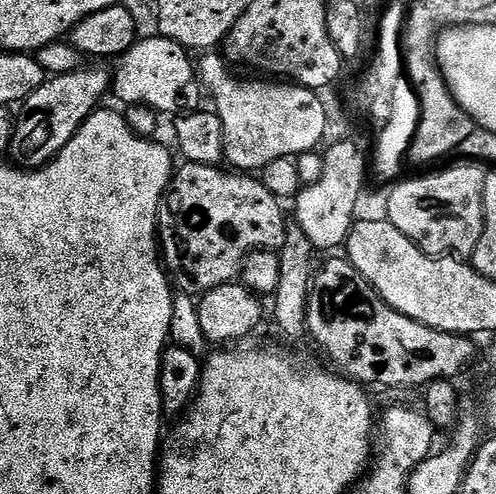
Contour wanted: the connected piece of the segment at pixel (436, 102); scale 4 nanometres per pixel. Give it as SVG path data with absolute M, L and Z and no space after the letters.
M432 59L426 64L417 64L417 72L412 72L408 78L418 98L418 106L421 111L417 132L408 150L408 163L429 164L432 160L453 156L460 143L470 138L475 131L473 119L455 103L445 81L441 79L441 71L437 69Z

